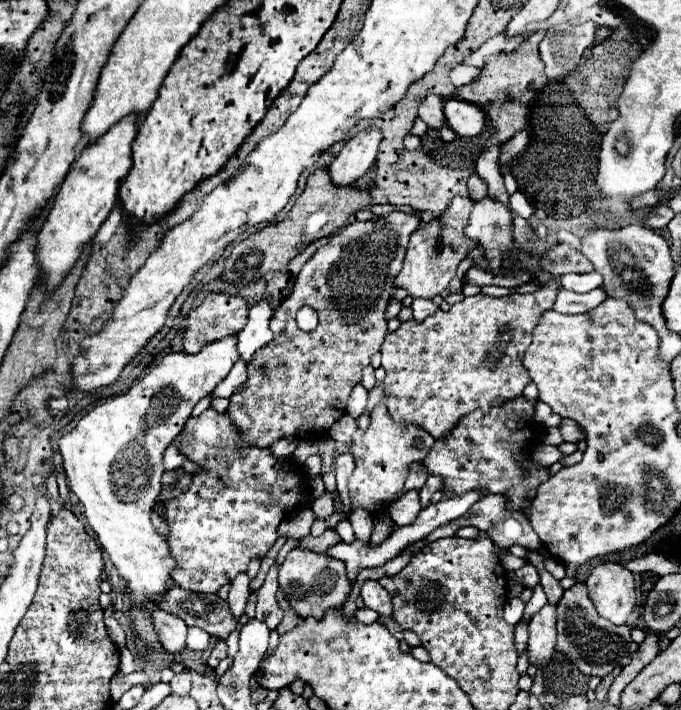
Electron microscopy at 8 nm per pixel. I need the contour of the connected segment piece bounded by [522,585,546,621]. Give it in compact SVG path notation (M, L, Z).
M538 585L538 587L534 589L534 593L532 593L530 601L528 601L528 603L526 603L526 607L524 607L524 617L522 617L522 621L528 621L528 619L530 619L536 611L540 611L544 605L546 605L546 595L544 595L542 587Z

